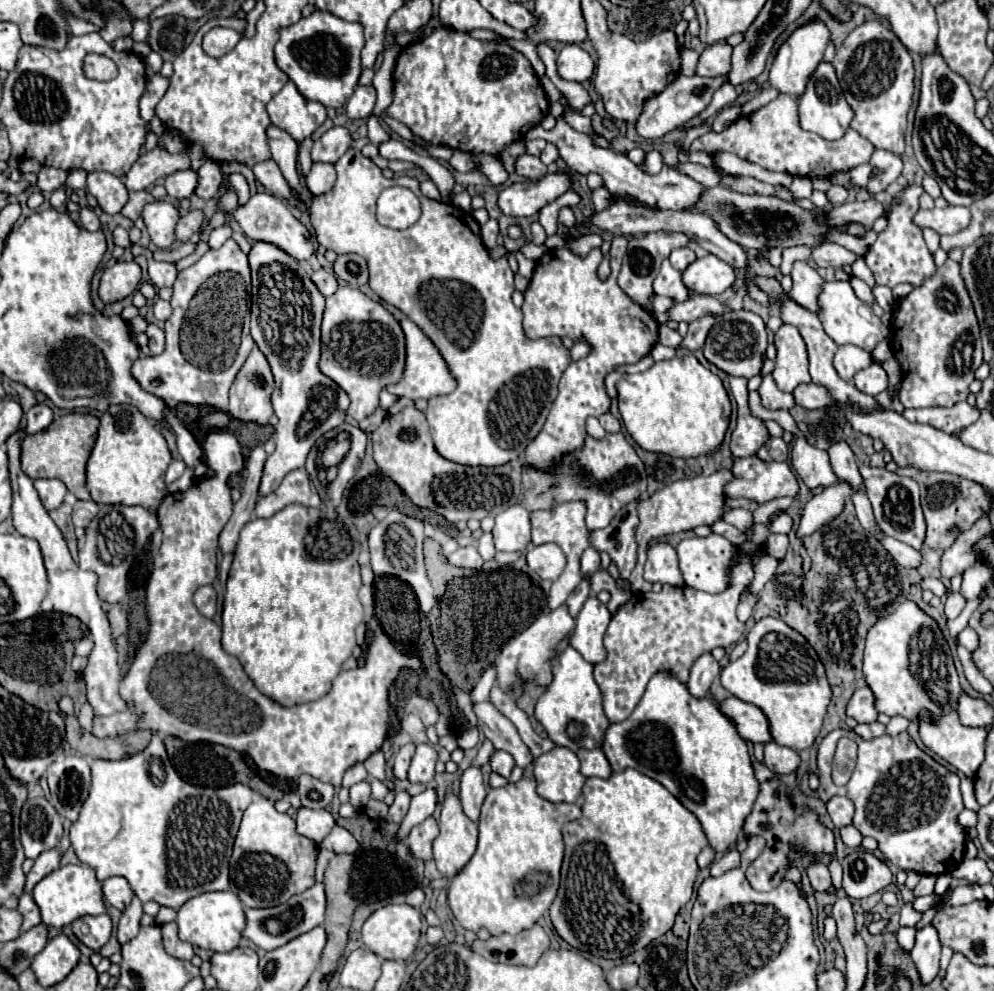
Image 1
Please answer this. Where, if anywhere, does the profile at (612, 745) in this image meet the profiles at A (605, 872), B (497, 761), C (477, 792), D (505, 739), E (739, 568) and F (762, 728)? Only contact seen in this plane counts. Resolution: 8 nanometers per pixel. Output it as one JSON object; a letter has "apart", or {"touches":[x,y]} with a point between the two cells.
{"A":{"touches":[671,795]},"B":"apart","C":"apart","D":"apart","E":{"touches":[645,690]},"F":{"touches":[733,722]}}

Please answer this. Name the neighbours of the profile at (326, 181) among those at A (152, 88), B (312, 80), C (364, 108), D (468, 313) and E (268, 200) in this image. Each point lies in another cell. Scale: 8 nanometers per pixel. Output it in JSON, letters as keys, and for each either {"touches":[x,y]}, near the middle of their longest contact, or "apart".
{"A":"apart","B":"apart","C":"apart","D":{"touches":[333,184]},"E":"apart"}

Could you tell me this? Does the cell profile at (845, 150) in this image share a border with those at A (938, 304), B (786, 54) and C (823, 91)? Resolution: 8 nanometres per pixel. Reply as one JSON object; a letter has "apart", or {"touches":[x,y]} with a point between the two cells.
{"A":"apart","B":{"touches":[788,94]},"C":{"touches":[814,131]}}

